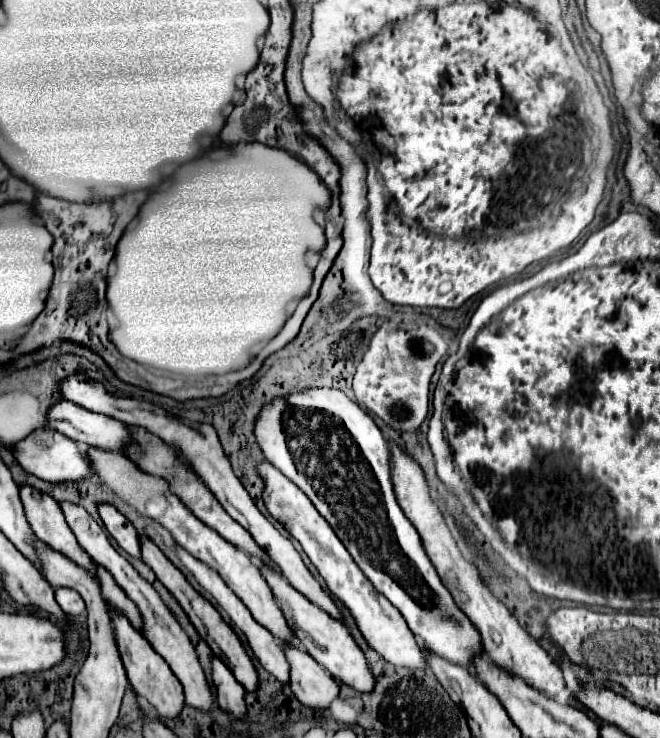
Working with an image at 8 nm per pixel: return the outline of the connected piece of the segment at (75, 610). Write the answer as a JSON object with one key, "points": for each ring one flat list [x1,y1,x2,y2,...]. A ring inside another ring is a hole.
{"points":[[56,588,56,602,60,604,60,608,62,608,66,614,80,616,80,614,86,612,84,600,82,600,82,596,80,596,76,590,70,590,70,588]]}

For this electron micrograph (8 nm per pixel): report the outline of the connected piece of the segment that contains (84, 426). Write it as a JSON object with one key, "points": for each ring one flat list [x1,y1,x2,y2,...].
{"points":[[58,400,54,406,50,406,48,426,74,442,102,450,122,452,130,442,126,424,102,414,92,414,66,400]]}

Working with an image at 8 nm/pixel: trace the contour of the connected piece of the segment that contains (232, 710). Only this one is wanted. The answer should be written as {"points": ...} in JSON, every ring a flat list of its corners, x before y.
{"points":[[214,658,212,662,212,680,218,688,216,700,218,700,220,710,230,714,230,718,234,720,244,720,246,718,246,702,244,702,246,690,240,686,240,682,230,674,230,670,226,670,222,660,218,658]]}

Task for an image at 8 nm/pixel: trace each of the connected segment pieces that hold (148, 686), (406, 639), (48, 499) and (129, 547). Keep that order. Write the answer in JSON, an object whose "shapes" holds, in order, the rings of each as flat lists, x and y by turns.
{"shapes":[[[110,612,110,618,114,622,116,642,118,642,118,650,128,674,128,682,132,684,136,696,146,698,158,710,162,718,178,718,184,708,184,692,182,692,182,684,178,682,170,666,164,662,164,658,158,652,152,650,150,642,146,642,146,638,140,632,134,632,132,624,124,616]],[[262,460,256,466,258,476,264,480,264,492,262,500,266,504,266,510,270,512,272,518,282,522,282,526,302,544,304,552,312,560,312,564,318,568,320,576,326,580,328,590,340,598,346,608,352,612,358,628,362,630,366,642,382,654,390,664,394,666,408,666,408,668,422,668,428,670,426,658,422,656,422,648,418,646,414,634,406,626,402,614,388,602,384,594,380,594,372,582,364,576,364,572,356,566,344,544,338,540,330,524,318,514,314,504,308,500,308,496,294,484,290,482,278,468,274,468,268,460]],[[30,486,20,488,20,498,22,498,24,514,26,514,26,520,30,522,32,532,42,542,46,542,54,550,66,554,70,560,74,560,76,564,86,568,92,576,96,576,92,558,76,542,72,530,68,528,68,524,64,520,64,514,62,514,58,502,52,496,44,494,36,488,30,488]],[[104,502,98,504,98,514,110,536,118,542,118,546,122,546,130,556,140,558,140,542,132,522,126,516,122,516,112,504,104,504]]]}

